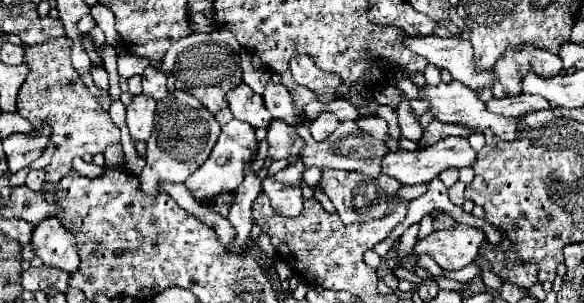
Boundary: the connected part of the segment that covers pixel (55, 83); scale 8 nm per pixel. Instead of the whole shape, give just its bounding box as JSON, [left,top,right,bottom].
[18,36,120,204]

